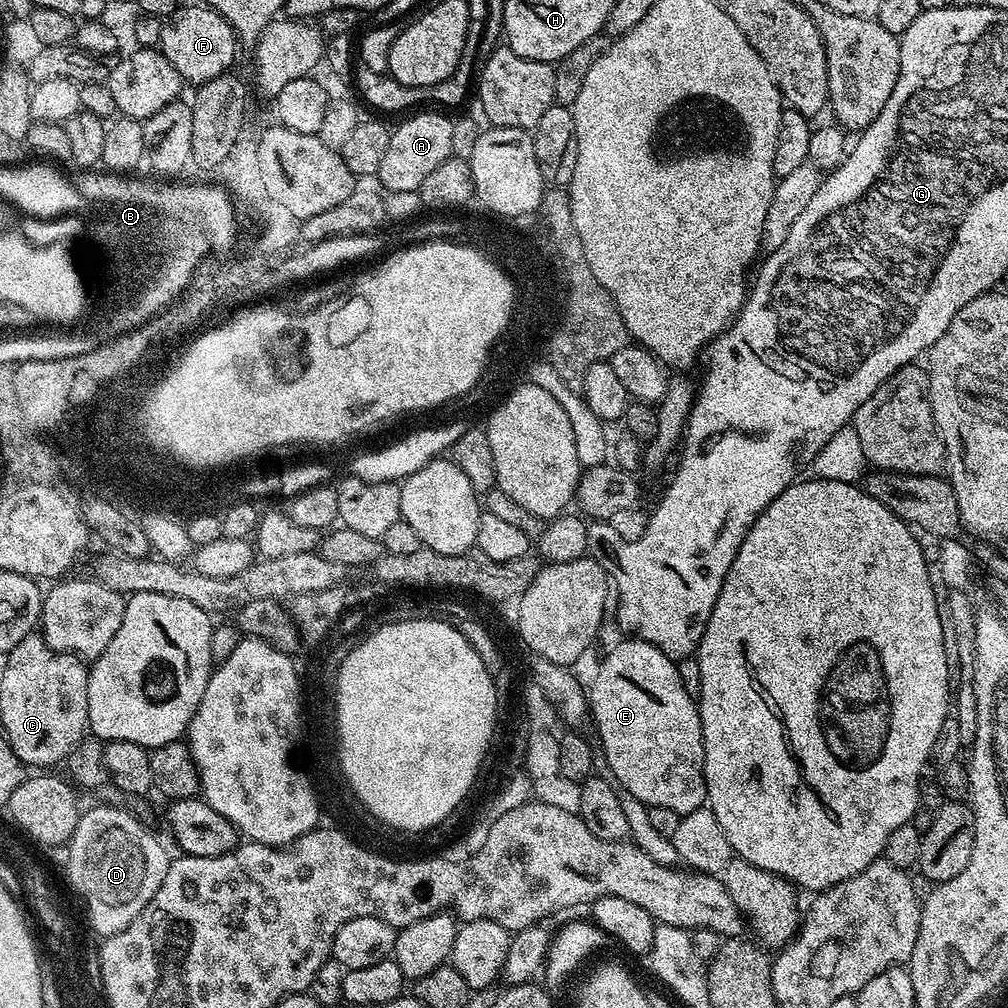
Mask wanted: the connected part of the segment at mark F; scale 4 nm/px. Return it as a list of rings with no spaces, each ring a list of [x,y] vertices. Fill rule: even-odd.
[[[200,4],[180,6],[161,26],[161,38],[158,50],[168,59],[170,66],[178,70],[181,81],[199,86],[210,82],[210,78],[218,78],[229,71],[228,68],[236,60],[238,37],[236,31],[213,10]]]

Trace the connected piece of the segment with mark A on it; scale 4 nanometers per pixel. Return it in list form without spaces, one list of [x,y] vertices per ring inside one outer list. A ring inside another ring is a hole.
[[[428,110],[432,112],[420,112],[417,111],[415,114],[417,116],[412,116],[409,118],[409,120],[404,120],[401,122],[400,125],[397,126],[397,128],[393,127],[390,131],[390,146],[386,146],[386,154],[382,157],[382,164],[378,166],[378,170],[376,171],[375,179],[377,181],[380,180],[379,187],[383,189],[385,193],[389,193],[392,191],[420,191],[420,187],[422,186],[422,182],[427,178],[427,176],[432,173],[438,166],[442,166],[442,162],[446,162],[448,160],[448,157],[453,155],[453,149],[452,144],[455,141],[456,136],[456,128],[454,127],[453,121],[450,122],[447,120],[446,117],[443,116],[445,113],[440,110]]]

